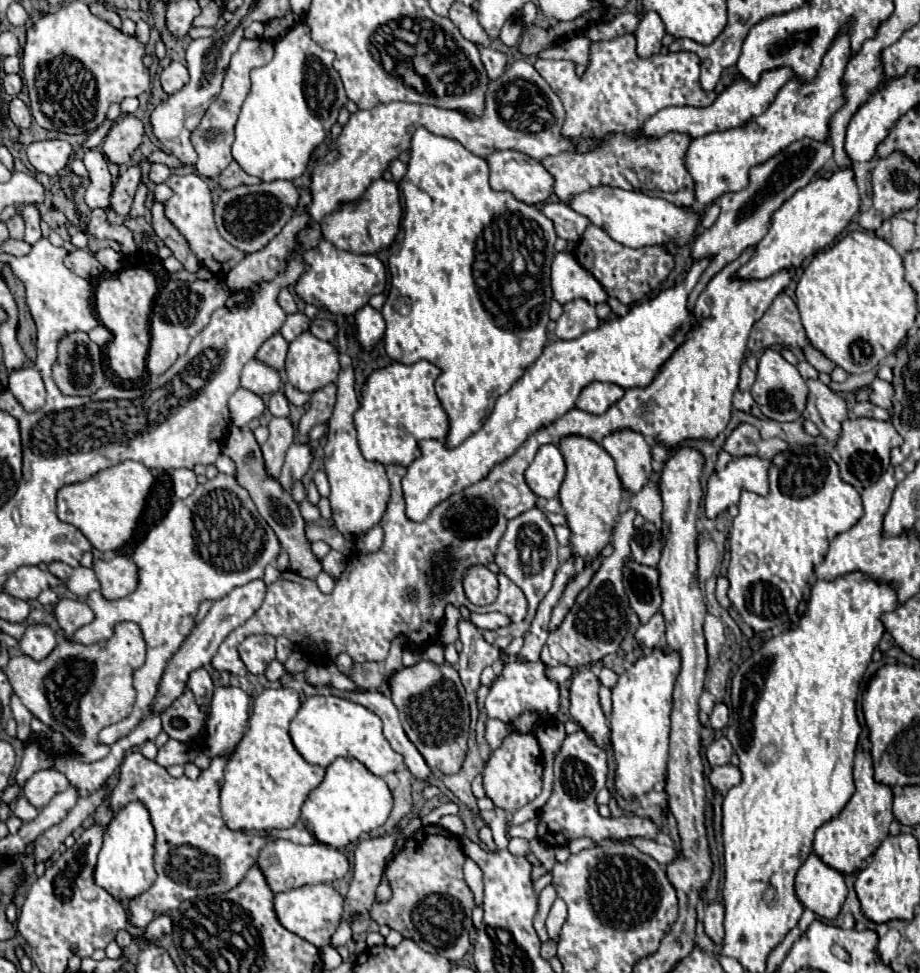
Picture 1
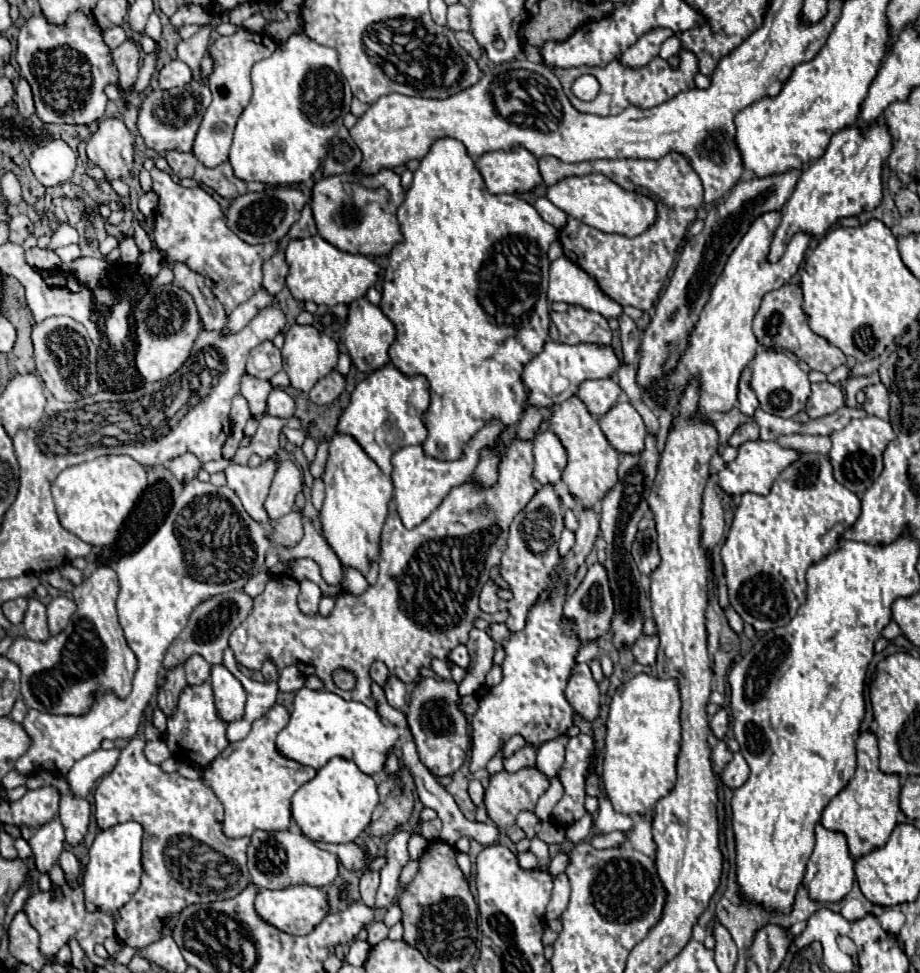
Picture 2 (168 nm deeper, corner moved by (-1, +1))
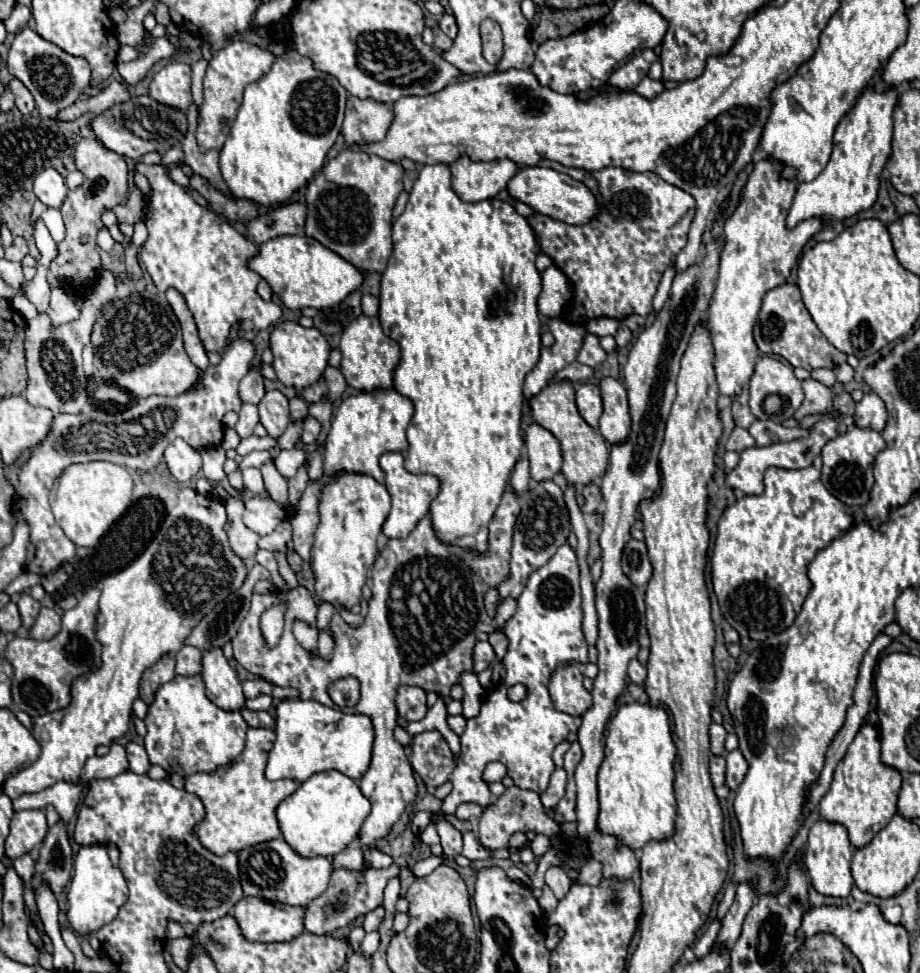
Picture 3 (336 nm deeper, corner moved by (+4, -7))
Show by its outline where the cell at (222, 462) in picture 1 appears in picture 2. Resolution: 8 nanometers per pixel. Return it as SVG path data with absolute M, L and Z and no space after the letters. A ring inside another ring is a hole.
M276 455L262 461L256 468L242 466L236 461L230 461L228 467L224 469L226 481L228 481L226 485L238 493L244 509L262 525L270 523L268 513L264 509L264 501L268 497L268 489L270 489L274 475L276 475L276 469L278 469Z

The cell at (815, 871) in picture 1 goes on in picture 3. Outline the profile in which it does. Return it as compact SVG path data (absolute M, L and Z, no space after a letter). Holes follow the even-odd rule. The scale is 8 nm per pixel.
M819 819L809 831L809 841L805 847L805 867L813 887L823 895L847 897L853 887L853 877L851 877L853 853L855 853L855 847L847 837L847 829L841 823L829 823Z

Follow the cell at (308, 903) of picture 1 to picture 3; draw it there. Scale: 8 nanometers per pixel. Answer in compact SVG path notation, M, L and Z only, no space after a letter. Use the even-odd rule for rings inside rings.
M243 897L233 907L233 917L247 941L291 941L305 931L303 907L269 903L261 897Z

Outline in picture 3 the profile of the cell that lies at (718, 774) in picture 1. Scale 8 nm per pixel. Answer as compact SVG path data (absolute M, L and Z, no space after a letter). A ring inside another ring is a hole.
M739 749L727 753L725 761L727 761L727 787L735 791L741 785L741 781L745 779L749 763L745 761L745 757L743 757L743 753Z

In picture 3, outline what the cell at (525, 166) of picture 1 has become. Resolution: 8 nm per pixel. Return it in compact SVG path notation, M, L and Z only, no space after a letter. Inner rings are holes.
M461 155L455 163L449 165L451 169L451 187L463 201L485 201L493 199L513 173L517 173L517 165L509 159L497 161L473 161L467 155Z

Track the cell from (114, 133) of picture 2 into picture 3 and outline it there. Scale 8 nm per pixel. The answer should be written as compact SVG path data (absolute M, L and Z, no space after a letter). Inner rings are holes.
M81 139L77 143L75 165L83 173L85 181L83 181L83 185L73 189L61 205L61 215L63 215L67 233L65 233L65 239L61 243L57 243L59 253L51 261L49 273L55 279L59 279L65 287L69 287L69 291L75 297L83 299L85 293L91 291L91 287L97 283L97 279L101 277L101 271L103 271L101 255L99 255L97 243L95 243L95 235L103 227L101 215L103 215L103 211L115 209L117 205L121 205L125 201L129 167L121 155L109 153L109 149L105 149L97 139Z

